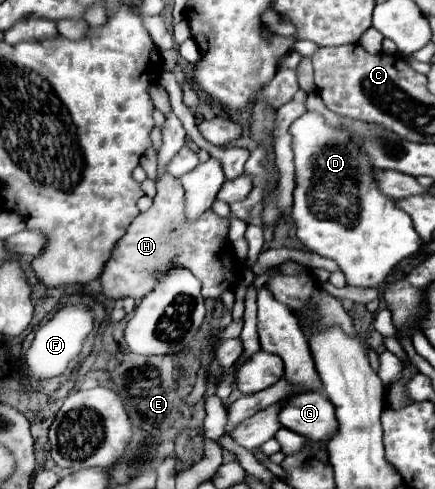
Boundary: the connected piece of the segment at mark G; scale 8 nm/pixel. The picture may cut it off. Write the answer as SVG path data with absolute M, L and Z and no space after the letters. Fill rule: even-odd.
M299 392L285 400L279 410L279 422L311 440L329 440L337 430L335 408L321 392Z

